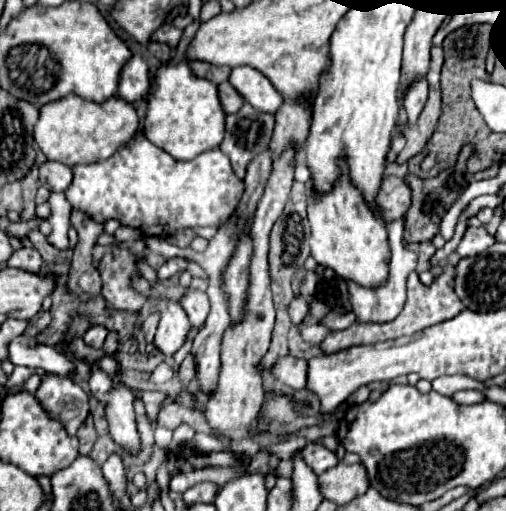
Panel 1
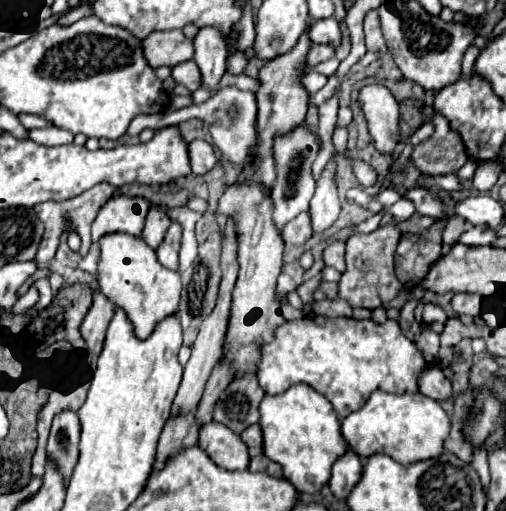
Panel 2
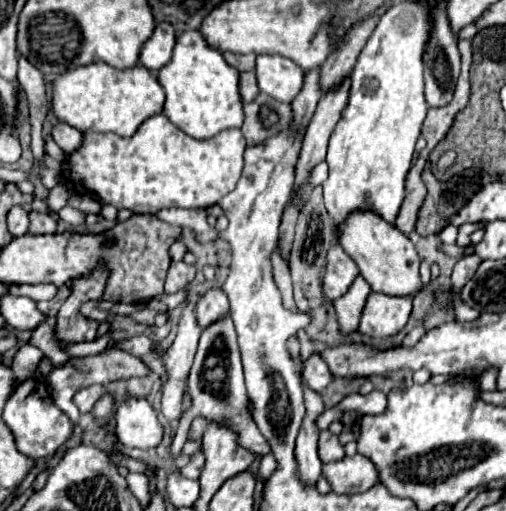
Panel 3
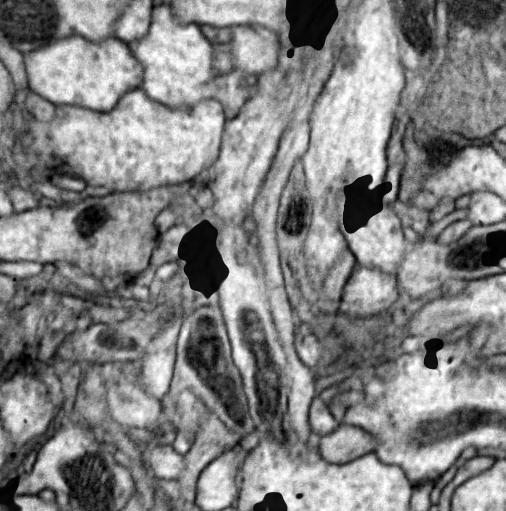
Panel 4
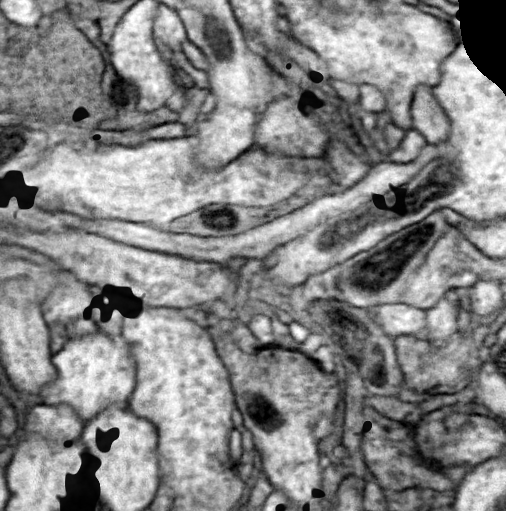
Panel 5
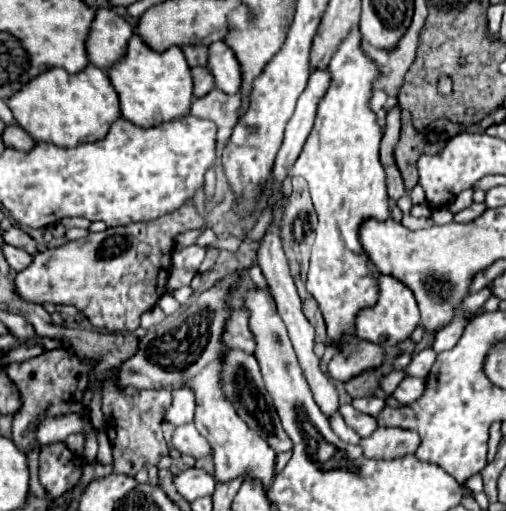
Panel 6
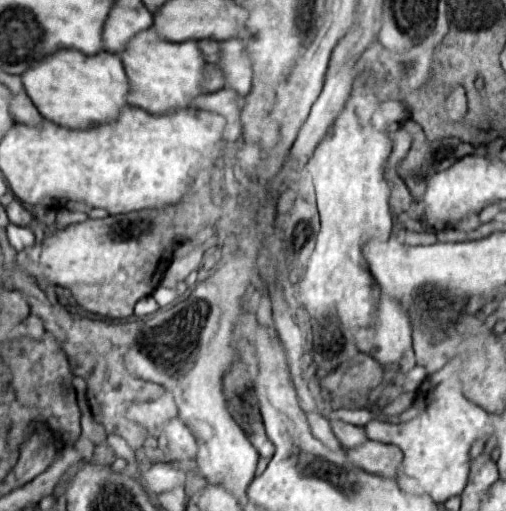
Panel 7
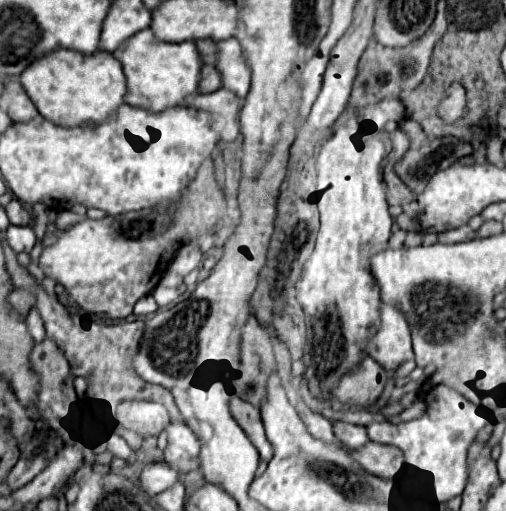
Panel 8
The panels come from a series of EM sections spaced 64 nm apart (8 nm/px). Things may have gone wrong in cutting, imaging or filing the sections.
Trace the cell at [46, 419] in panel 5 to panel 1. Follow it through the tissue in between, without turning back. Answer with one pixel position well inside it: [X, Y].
[134, 81]

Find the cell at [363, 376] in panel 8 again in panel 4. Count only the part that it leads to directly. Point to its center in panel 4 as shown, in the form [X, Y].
[310, 350]

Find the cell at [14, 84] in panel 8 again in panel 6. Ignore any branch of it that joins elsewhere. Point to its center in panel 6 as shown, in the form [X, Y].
[15, 136]

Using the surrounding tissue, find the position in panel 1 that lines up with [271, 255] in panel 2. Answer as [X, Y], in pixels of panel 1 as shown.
[223, 285]

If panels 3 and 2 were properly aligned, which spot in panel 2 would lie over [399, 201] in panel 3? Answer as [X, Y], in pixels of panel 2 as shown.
[110, 321]

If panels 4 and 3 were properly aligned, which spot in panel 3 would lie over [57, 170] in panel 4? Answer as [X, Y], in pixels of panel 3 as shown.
[74, 194]

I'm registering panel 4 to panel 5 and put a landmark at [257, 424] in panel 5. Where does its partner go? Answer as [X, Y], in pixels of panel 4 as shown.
[85, 210]

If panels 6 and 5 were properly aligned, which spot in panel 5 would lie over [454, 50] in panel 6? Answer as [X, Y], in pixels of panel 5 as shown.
[31, 83]

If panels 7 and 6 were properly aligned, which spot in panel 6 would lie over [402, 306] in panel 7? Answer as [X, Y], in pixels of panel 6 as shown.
[406, 291]

